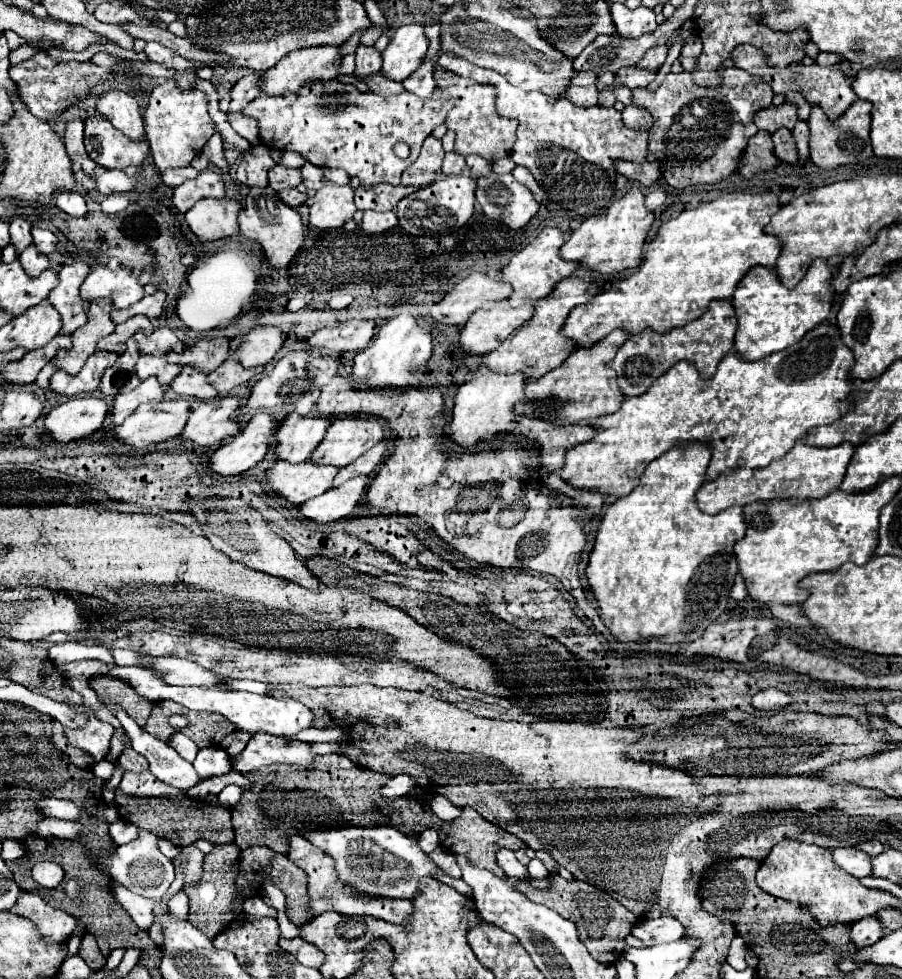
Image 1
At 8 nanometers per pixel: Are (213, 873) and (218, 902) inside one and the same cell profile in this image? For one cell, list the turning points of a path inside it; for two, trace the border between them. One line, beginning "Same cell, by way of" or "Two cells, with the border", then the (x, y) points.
Same cell, by way of (221, 896)

